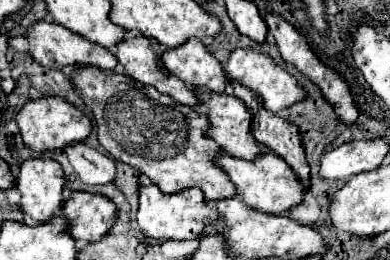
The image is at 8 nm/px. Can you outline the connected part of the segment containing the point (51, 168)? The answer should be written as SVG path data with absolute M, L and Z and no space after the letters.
M27 159L19 167L17 189L21 193L21 211L33 221L47 221L61 211L63 171L53 159Z

